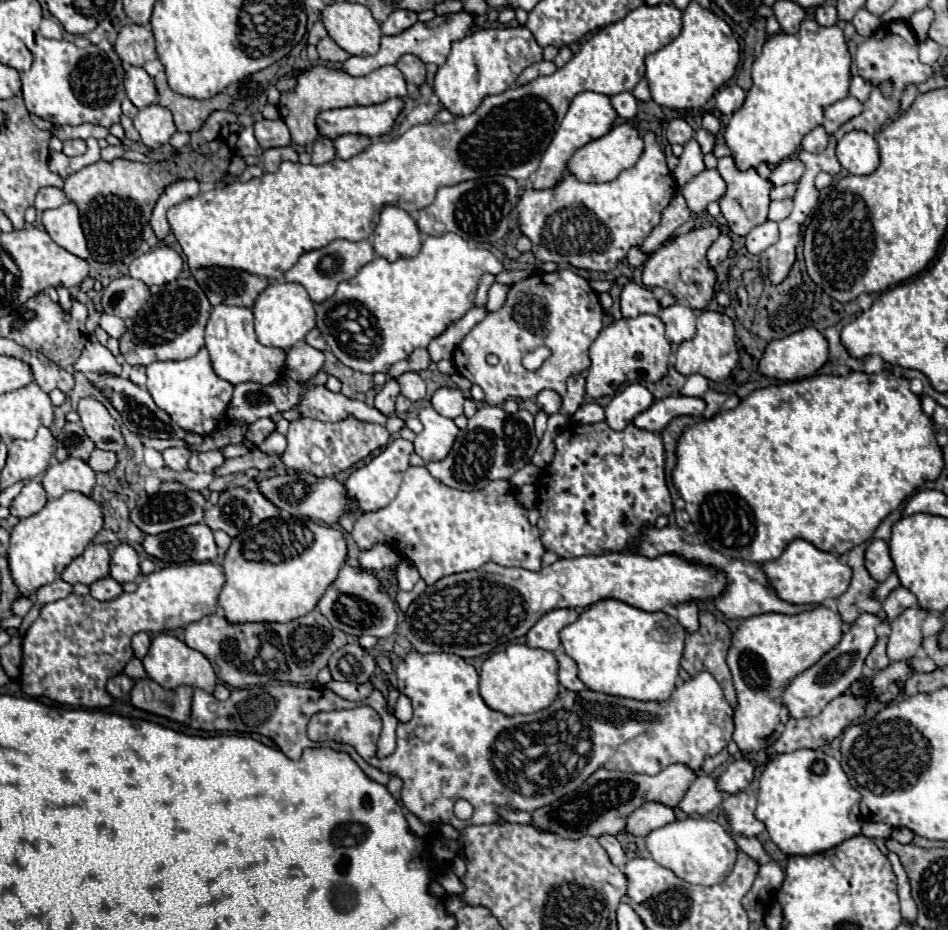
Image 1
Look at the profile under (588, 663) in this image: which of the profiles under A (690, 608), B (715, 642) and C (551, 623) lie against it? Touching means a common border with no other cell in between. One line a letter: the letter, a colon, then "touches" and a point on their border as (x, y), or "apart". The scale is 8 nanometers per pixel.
A: touches (680, 624)
B: touches (683, 650)
C: touches (565, 626)

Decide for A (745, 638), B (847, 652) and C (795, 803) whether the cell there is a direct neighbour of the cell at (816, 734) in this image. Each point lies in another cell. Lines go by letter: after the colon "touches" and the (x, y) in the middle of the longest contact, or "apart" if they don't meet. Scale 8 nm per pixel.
A: touches (779, 735)
B: touches (819, 711)
C: touches (796, 750)

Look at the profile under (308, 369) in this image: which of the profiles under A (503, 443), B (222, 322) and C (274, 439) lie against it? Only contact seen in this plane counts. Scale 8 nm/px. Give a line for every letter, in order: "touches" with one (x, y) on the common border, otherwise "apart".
A: apart
B: touches (284, 362)
C: apart

